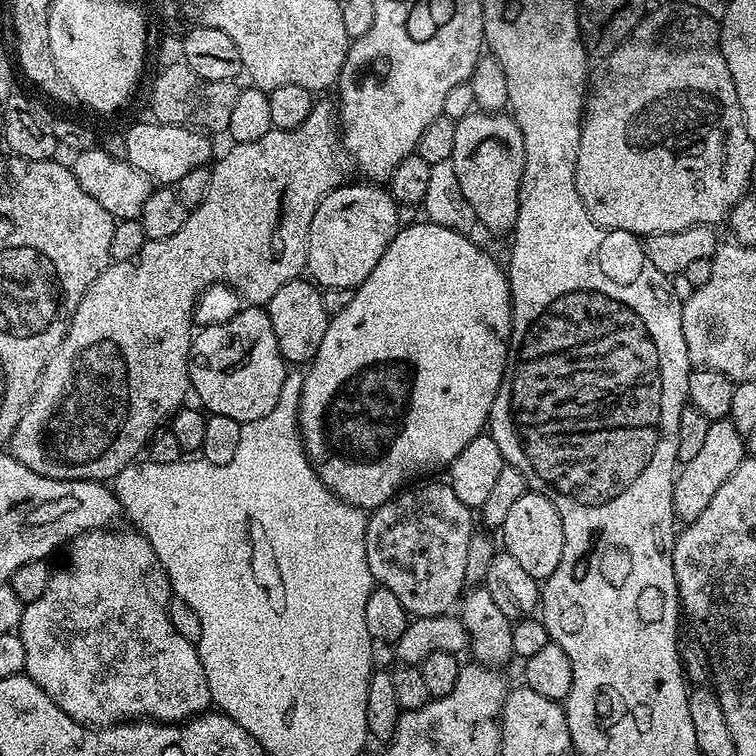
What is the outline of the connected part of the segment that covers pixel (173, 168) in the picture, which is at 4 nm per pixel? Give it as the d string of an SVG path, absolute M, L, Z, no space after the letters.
M151 123L136 124L125 134L123 155L157 185L175 186L178 178L190 174L190 170L205 167L213 159L212 144L208 141L211 139L203 131L183 128L180 124Z

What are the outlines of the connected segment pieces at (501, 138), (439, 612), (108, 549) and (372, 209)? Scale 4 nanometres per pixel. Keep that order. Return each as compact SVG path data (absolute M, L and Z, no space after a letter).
M473 110L469 116L456 121L454 130L454 154L451 158L454 175L458 178L458 186L462 186L462 195L466 202L474 206L474 214L482 218L489 233L511 233L516 226L518 206L520 205L520 183L524 173L524 135L518 122L504 112L482 112Z
M420 482L415 486L405 487L403 490L390 497L386 503L377 508L371 509L368 516L368 525L364 531L364 541L366 542L366 562L370 566L370 574L373 581L379 587L391 590L398 598L398 602L402 602L402 606L408 611L409 617L415 618L418 616L442 616L449 611L448 608L457 603L461 599L462 593L465 591L466 585L464 579L466 567L466 552L469 549L470 538L474 531L472 525L472 516L474 516L473 509L466 507L462 502L458 502L458 494L454 494L452 485L447 482L441 484L424 484L428 482Z
M94 528L94 529L91 529L91 530L89 530L89 531L87 531L87 532L83 532L83 533L82 533L82 534L81 534L81 535L80 535L80 536L76 536L76 537L75 537L75 538L73 538L73 540L70 540L70 541L68 541L68 543L67 543L67 545L66 545L66 547L65 547L65 548L64 548L64 549L63 549L63 552L62 552L62 555L64 555L64 561L62 561L62 562L61 562L61 564L60 564L60 569L59 569L59 568L58 568L58 567L57 567L57 568L56 568L56 569L55 569L55 571L53 571L53 574L52 574L52 577L51 577L51 578L50 578L50 582L49 582L49 583L48 583L48 585L47 585L47 586L46 586L46 594L42 594L42 598L38 598L38 602L30 602L30 603L29 603L29 604L25 604L25 605L24 605L24 613L23 613L23 614L22 614L22 618L21 618L21 619L20 619L20 627L19 627L19 629L18 629L18 634L19 634L19 636L20 636L20 637L21 637L21 638L22 638L22 646L26 646L26 662L25 662L25 663L24 663L24 671L23 671L23 675L26 675L26 676L29 676L29 678L31 678L31 680L33 680L33 681L34 681L34 683L36 683L36 684L37 684L37 685L38 685L38 686L42 686L42 690L46 690L46 694L50 694L50 698L54 698L54 703L55 703L55 704L56 704L56 705L57 705L57 706L62 706L62 710L66 710L66 714L70 714L70 718L74 718L74 722L78 722L78 723L79 723L79 724L86 724L86 725L88 725L88 727L90 727L90 728L108 728L108 727L109 727L109 726L111 726L111 725L112 725L112 724L123 724L123 723L125 723L125 722L131 722L131 721L134 721L134 720L155 720L155 721L157 721L157 722L159 722L159 723L162 723L162 724L179 724L179 723L181 723L181 722L183 722L183 721L186 721L186 720L190 720L190 719L193 719L193 718L195 718L195 717L197 717L197 716L199 716L199 715L201 715L201 714L203 714L203 713L205 713L205 712L207 712L207 711L209 711L209 708L210 708L210 705L211 705L211 704L212 704L212 695L211 695L211 694L210 694L210 686L209 686L209 685L208 685L208 683L207 683L207 682L206 682L206 670L202 670L202 662L201 662L201 661L200 661L200 655L199 655L199 654L198 654L198 650L197 650L197 649L196 649L196 645L194 645L194 644L192 644L192 643L190 643L190 642L189 642L189 641L188 641L188 640L187 640L187 639L186 639L186 638L182 638L182 634L178 634L178 630L174 630L174 625L172 625L172 623L170 623L170 614L169 614L169 613L168 613L168 603L169 603L169 602L171 602L171 601L172 601L172 598L173 598L173 595L174 595L174 593L173 593L173 590L172 590L172 584L171 584L171 583L170 583L170 582L169 582L169 581L168 581L168 575L167 575L167 574L166 574L166 570L165 570L165 569L164 569L164 567L163 567L163 566L162 566L162 562L161 562L161 561L160 561L160 559L159 559L159 558L158 558L158 554L154 554L154 546L150 546L150 542L149 542L149 541L148 541L148 540L147 540L147 538L146 538L146 537L144 537L144 536L141 536L141 535L140 535L140 533L139 533L139 532L137 532L137 531L135 531L135 530L129 530L129 532L112 532L112 531L116 531L116 530L109 530L109 529L108 529L108 528Z
M345 182L333 192L320 199L320 205L314 210L308 235L307 275L321 289L348 287L359 288L370 270L378 266L386 246L395 238L398 229L396 201L387 187L376 182Z

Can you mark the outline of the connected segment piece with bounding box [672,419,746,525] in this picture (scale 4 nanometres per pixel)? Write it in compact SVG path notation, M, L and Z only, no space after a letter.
M730 419L713 420L699 454L683 464L672 481L672 509L677 521L685 525L695 522L706 506L710 506L714 494L718 494L718 486L738 470L745 458L746 438L736 429L734 422Z

